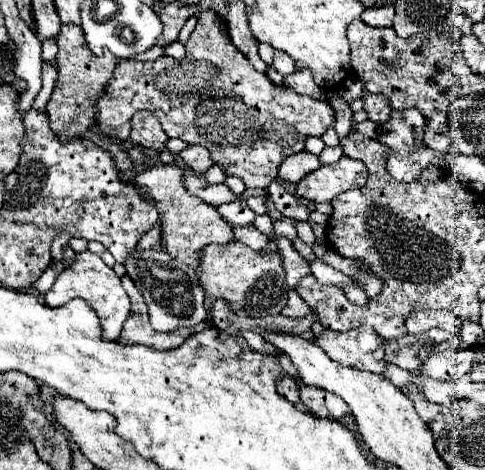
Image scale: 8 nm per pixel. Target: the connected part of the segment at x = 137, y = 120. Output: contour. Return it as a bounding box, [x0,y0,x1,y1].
[129,111,167,151]

